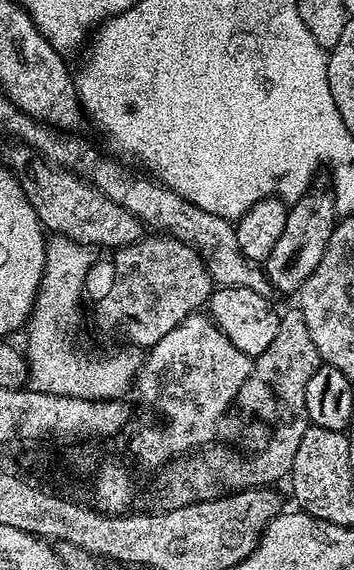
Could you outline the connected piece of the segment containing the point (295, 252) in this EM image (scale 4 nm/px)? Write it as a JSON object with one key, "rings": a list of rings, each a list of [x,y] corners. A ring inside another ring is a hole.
{"rings":[[[311,189],[299,202],[293,203],[287,209],[284,232],[280,240],[276,240],[272,252],[266,257],[264,263],[268,280],[279,295],[281,293],[297,295],[304,280],[308,280],[308,276],[312,276],[312,272],[320,264],[335,225],[334,195],[329,189]]]}

